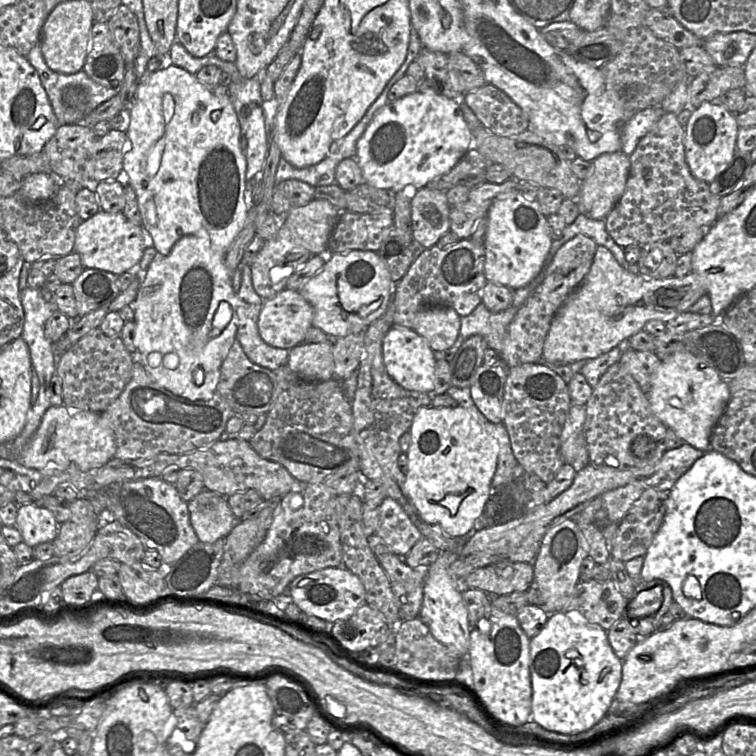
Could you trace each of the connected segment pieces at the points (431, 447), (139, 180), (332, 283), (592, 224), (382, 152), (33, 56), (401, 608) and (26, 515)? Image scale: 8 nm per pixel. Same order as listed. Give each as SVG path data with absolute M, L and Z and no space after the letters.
M460 406L419 408L409 432L411 442L405 473L405 489L409 499L424 522L440 527L452 537L464 537L474 528L491 497L499 453L497 440L478 423L475 413Z
M174 64L152 72L146 81L139 81L133 97L134 105L130 110L130 121L126 132L127 146L123 157L123 171L127 173L128 184L136 194L142 227L152 240L153 247L159 254L166 256L181 237L204 230L215 250L226 253L234 238L245 226L249 211L244 201L247 162L240 146L241 128L231 99L217 97L213 89L208 89L196 75Z
M350 250L345 253L329 253L322 269L298 291L313 308L312 326L320 328L331 339L337 339L350 334L364 333L369 325L381 317L390 306L394 285L378 252Z
M580 212L575 221L565 227L558 240L565 243L578 234L586 235L593 239L597 245L608 248L617 262L627 270L628 262L624 256L624 248L611 238L606 230L605 220L595 220Z
M416 91L388 102L373 117L357 142L356 160L361 168L363 182L392 192L413 185L417 190L434 177L448 172L472 146L472 132L461 111L461 99L454 99L439 91Z
M40 42L35 44L26 56L29 63L37 71L52 109L60 125L76 124L91 111L97 108L120 91L108 89L92 80L84 70L74 74L64 74L51 70L42 55Z
M376 535L369 538L370 547L390 582L400 620L418 618L429 566L410 567L402 557L378 541Z
M34 503L18 505L15 527L22 536L22 541L29 547L34 548L39 544L53 542L57 536L58 523L53 514L42 506Z

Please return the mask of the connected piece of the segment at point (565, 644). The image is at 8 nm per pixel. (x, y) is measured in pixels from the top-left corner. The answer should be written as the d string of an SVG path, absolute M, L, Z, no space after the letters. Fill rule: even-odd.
M578 611L549 615L542 631L530 639L529 669L532 720L561 735L586 732L608 711L622 678L622 661L611 648L607 630L590 624Z

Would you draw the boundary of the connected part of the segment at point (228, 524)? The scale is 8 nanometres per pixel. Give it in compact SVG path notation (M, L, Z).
M206 488L187 502L187 505L191 525L203 543L225 539L237 521L227 499Z

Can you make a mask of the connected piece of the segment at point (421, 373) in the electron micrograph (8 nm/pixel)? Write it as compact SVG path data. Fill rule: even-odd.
M393 325L382 342L383 361L388 375L409 391L432 393L435 388L436 360L426 340L412 328Z

